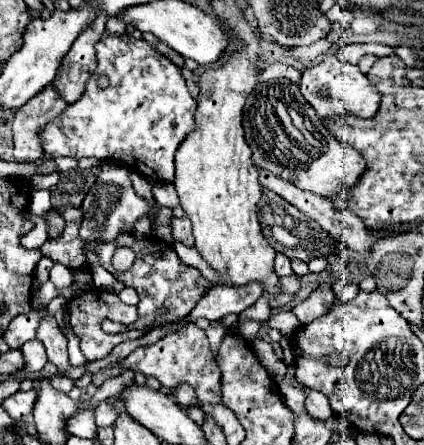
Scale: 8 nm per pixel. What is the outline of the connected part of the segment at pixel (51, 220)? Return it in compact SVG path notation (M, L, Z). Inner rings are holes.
M52 207L52 209L44 215L44 221L46 221L46 227L48 227L48 237L52 237L52 239L60 237L62 231L64 231L64 217L60 217L60 215L54 213L54 211L56 211L56 209Z

